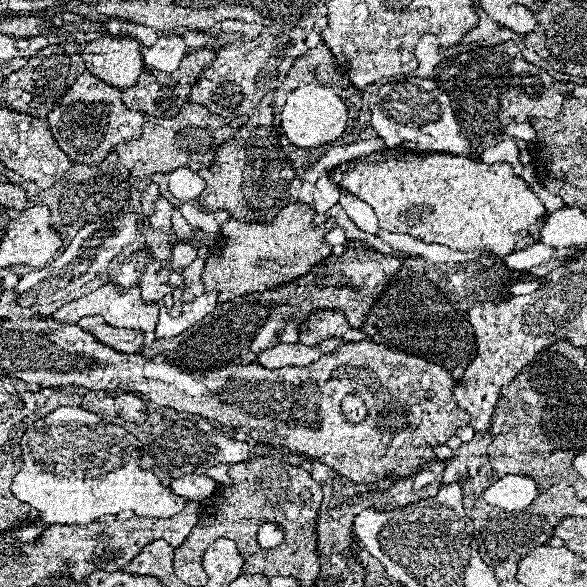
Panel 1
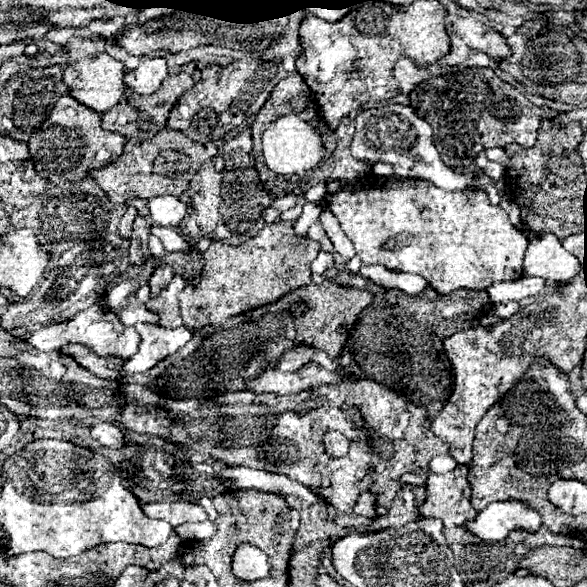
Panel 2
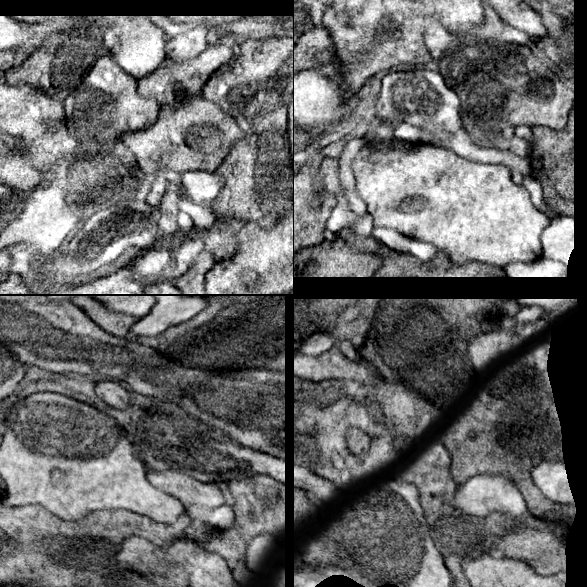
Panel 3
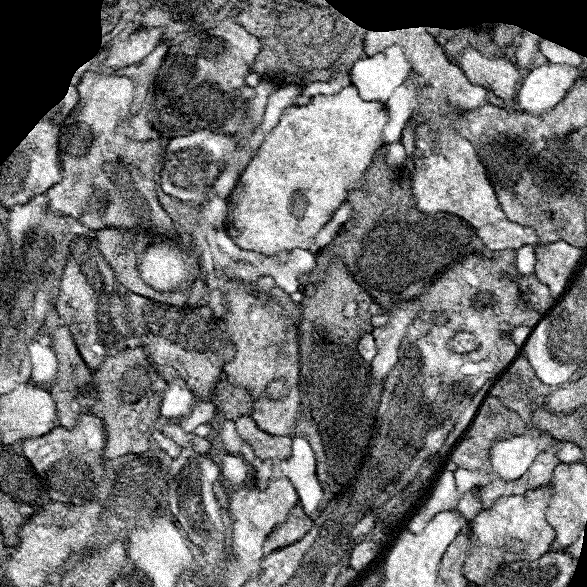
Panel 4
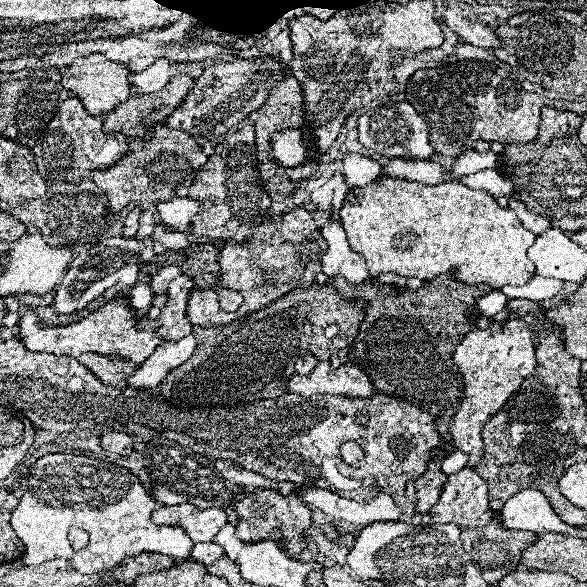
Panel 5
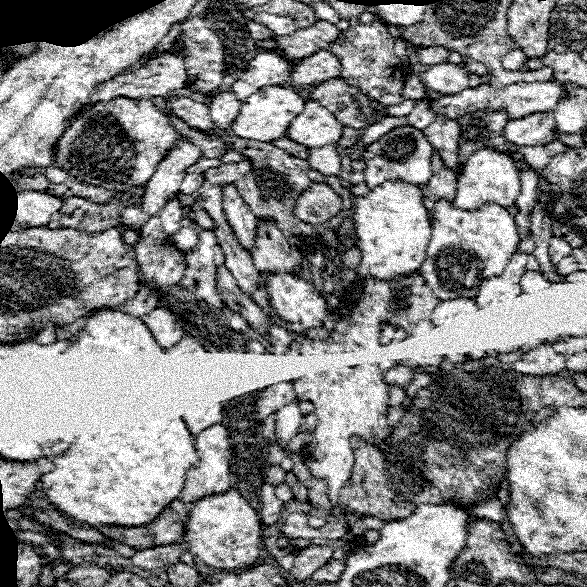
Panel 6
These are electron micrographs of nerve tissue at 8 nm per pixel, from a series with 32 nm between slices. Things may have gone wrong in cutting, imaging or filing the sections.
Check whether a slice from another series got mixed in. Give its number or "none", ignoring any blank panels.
6

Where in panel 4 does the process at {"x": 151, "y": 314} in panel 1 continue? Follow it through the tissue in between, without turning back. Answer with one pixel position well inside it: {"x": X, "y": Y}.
{"x": 257, "y": 512}

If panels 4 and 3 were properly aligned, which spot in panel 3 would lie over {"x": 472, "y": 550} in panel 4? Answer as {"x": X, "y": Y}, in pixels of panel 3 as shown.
{"x": 154, "y": 542}

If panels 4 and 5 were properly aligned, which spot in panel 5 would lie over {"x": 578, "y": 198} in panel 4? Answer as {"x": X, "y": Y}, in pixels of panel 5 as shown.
{"x": 533, "y": 479}

